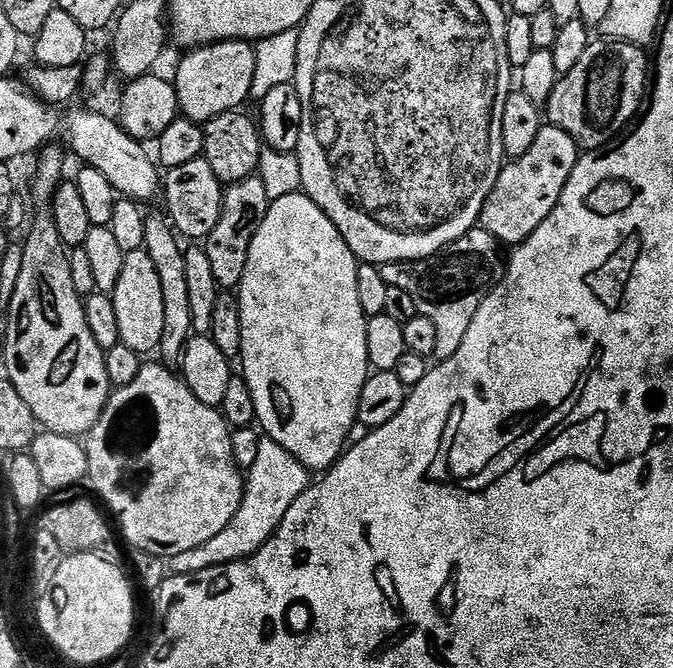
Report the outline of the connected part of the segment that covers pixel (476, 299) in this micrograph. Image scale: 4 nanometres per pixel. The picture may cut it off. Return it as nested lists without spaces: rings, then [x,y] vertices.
[[[477,226],[454,241],[449,248],[443,248],[424,260],[379,265],[382,279],[388,284],[384,312],[403,324],[412,321],[418,313],[430,318],[430,322],[434,322],[434,330],[438,330],[435,359],[441,361],[454,358],[454,354],[458,354],[458,346],[462,346],[462,341],[470,331],[474,314],[478,314],[478,306],[486,302],[488,295],[504,278],[506,256],[500,251],[500,241]]]

